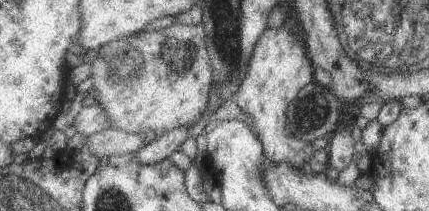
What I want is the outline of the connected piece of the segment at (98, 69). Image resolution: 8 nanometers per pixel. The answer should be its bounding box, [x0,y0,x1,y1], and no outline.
[92,23,213,135]

